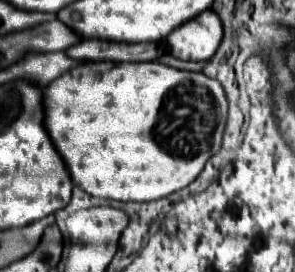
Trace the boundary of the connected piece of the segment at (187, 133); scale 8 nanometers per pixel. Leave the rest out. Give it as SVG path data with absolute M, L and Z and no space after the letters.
M84 61L48 83L44 91L46 129L64 157L74 185L102 199L156 201L184 189L200 175L206 161L220 151L228 119L228 99L218 81L158 61L138 65Z

